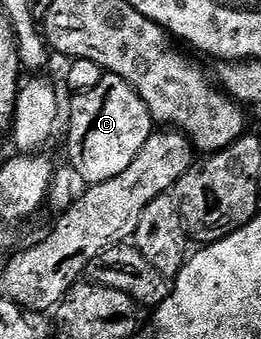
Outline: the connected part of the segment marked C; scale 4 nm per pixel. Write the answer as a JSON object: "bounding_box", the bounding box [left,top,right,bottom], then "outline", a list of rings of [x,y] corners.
{"bounding_box":[68,73,154,184],"outline":[[[105,73],[97,86],[80,90],[73,98],[76,99],[72,102],[72,119],[68,122],[68,158],[72,161],[69,162],[71,169],[76,170],[86,184],[105,182],[118,176],[118,172],[126,172],[126,168],[130,168],[130,160],[142,152],[142,144],[146,144],[148,137],[154,133],[150,112],[136,89],[118,75]]]}

